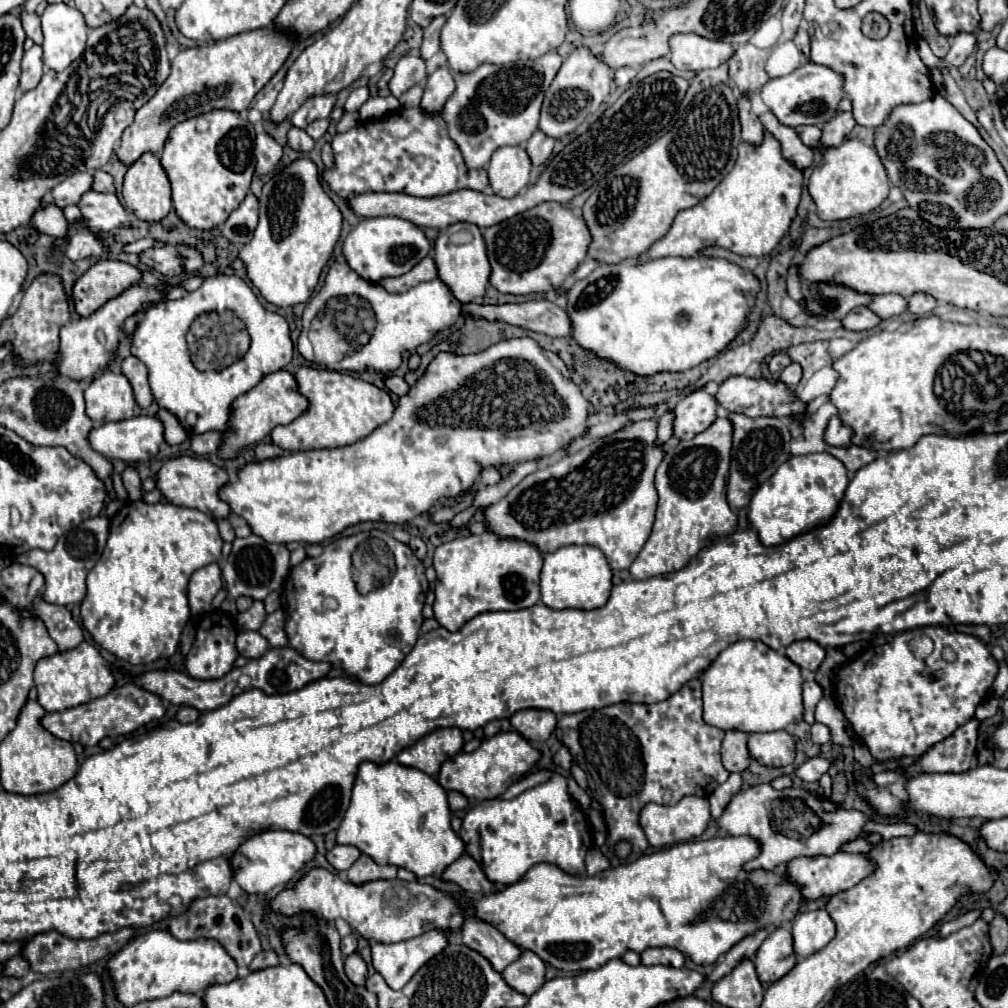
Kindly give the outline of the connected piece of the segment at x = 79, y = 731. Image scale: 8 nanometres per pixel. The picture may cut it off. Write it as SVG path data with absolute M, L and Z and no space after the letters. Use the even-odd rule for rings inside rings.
M127 682L123 686L113 688L109 694L105 694L101 698L95 698L95 700L91 700L87 704L81 704L81 706L75 706L75 708L67 708L63 712L45 714L41 718L41 726L47 732L51 732L55 738L59 738L59 740L79 742L83 746L95 746L105 736L131 734L139 726L143 726L147 722L153 722L153 720L159 720L163 714L165 714L165 706L163 706L163 702L161 702L161 698L157 694L147 692L145 688L141 688L141 686L133 684L133 682ZM139 696L147 698L147 706L145 708L137 706L137 698Z

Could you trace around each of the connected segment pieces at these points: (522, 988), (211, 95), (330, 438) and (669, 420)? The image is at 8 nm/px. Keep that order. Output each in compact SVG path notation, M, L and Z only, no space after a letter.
M523 952L519 960L503 970L503 978L513 990L531 996L545 982L545 964L533 952Z
M275 26L259 28L231 36L223 42L187 48L171 60L171 74L157 90L157 94L137 110L135 122L125 128L119 148L119 158L129 166L143 152L151 150L161 154L163 144L171 128L197 114L227 108L233 112L247 110L255 94L273 78L273 74L285 64L295 44L295 34L279 30Z
M299 368L295 372L299 382L299 392L309 398L309 410L287 426L277 426L271 432L273 444L283 450L309 450L309 448L339 448L355 444L367 438L377 426L389 422L393 416L391 396L361 378L349 374L325 370L325 368Z
M667 410L661 418L659 418L659 438L657 438L657 444L661 442L667 442L671 436L673 436L673 422L675 422L675 412L673 410Z

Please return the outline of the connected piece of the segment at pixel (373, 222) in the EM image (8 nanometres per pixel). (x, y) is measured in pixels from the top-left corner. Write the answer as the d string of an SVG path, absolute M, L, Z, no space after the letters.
M395 216L363 218L343 242L343 254L347 258L347 264L361 278L371 282L407 274L413 266L417 266L417 262L421 262L421 258L427 258L431 250L433 250L433 244L429 242L429 238L419 226Z

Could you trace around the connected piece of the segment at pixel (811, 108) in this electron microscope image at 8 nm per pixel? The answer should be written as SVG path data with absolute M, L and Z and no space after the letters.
M809 62L787 76L769 80L761 88L761 98L771 108L771 112L779 118L779 122L783 122L791 128L797 128L803 124L823 128L831 118L835 118L839 114L837 102L841 102L841 98L845 96L841 90L841 82L843 82L843 78L835 70Z

